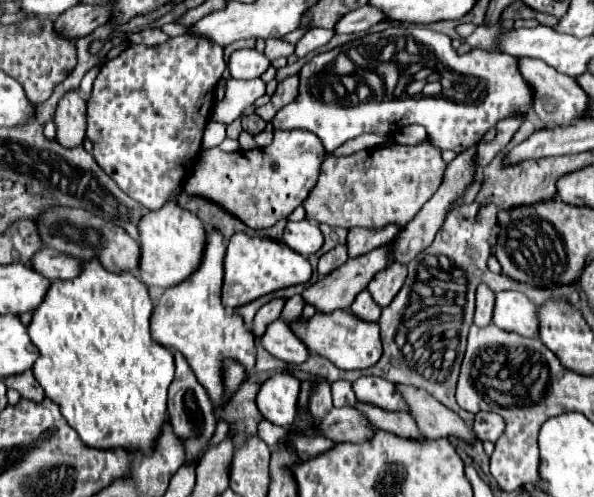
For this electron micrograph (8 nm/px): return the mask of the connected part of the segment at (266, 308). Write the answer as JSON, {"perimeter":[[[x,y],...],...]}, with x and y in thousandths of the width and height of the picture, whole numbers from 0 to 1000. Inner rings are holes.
{"perimeter":[[[465,598],[465,602],[458,602],[458,606],[451,606],[448,614],[438,618],[438,626],[428,638],[428,674],[431,678],[438,678],[438,670],[444,670],[444,658],[451,650],[471,642],[475,622],[478,622],[478,610],[481,610],[478,598]]]}

